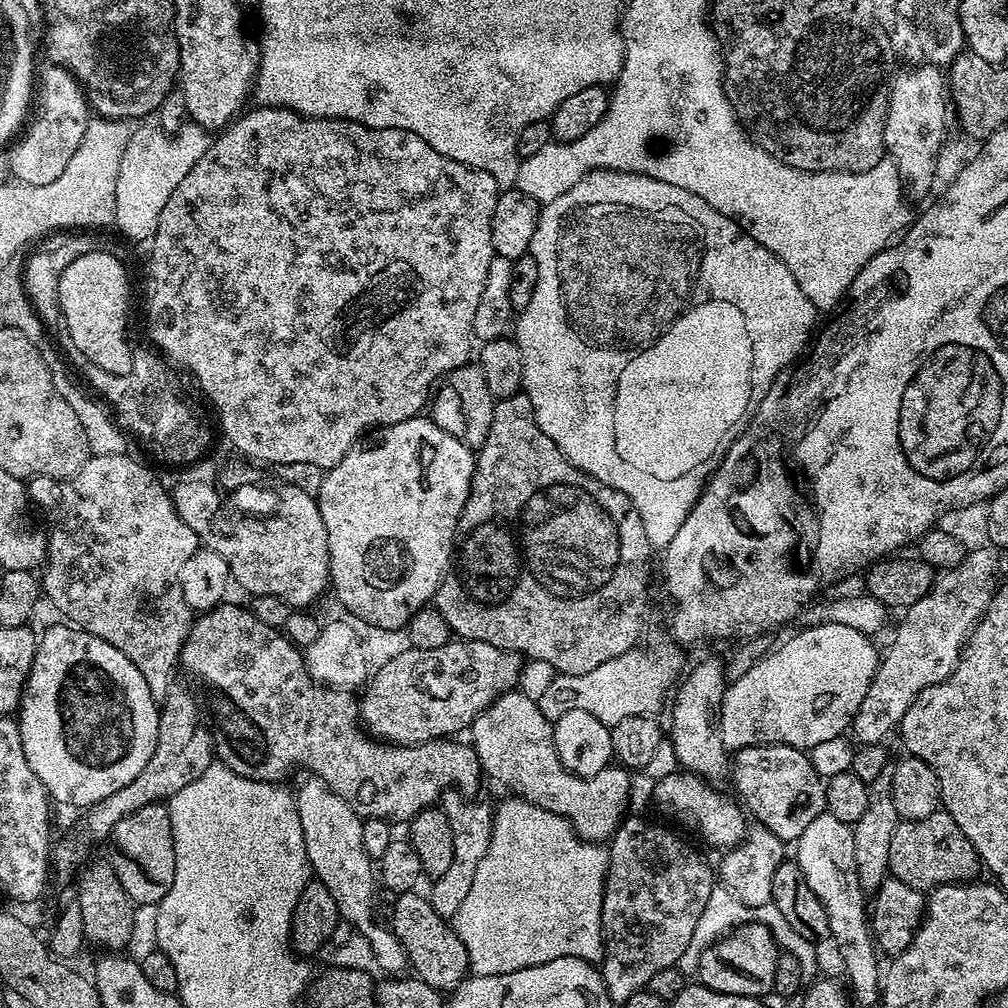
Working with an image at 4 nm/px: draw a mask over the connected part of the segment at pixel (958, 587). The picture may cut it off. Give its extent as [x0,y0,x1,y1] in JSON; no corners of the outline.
[850,546,1001,745]

